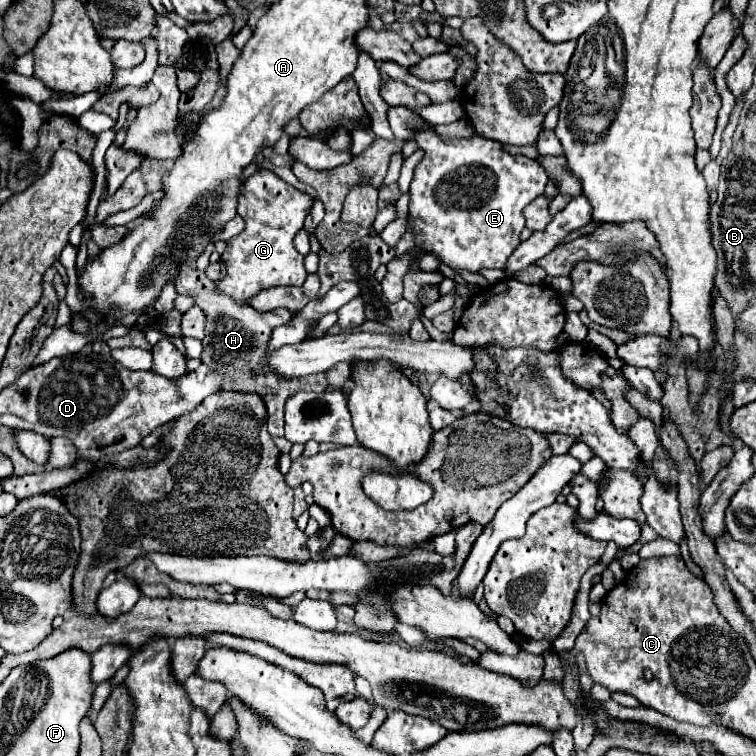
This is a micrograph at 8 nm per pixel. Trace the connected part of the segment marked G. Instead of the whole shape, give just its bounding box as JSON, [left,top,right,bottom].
[216,171,312,305]

